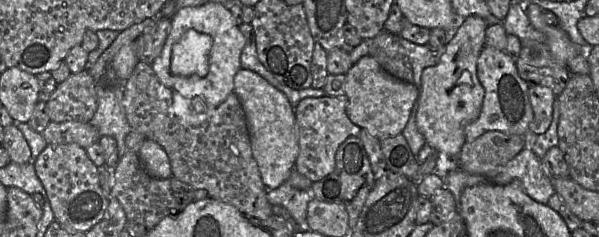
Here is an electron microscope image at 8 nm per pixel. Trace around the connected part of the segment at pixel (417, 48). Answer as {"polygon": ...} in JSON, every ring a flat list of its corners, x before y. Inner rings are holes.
{"polygon":[[398,35,401,45,406,50,413,70,413,84,420,93,422,72,425,68,435,66,445,52,446,46,418,45]]}

